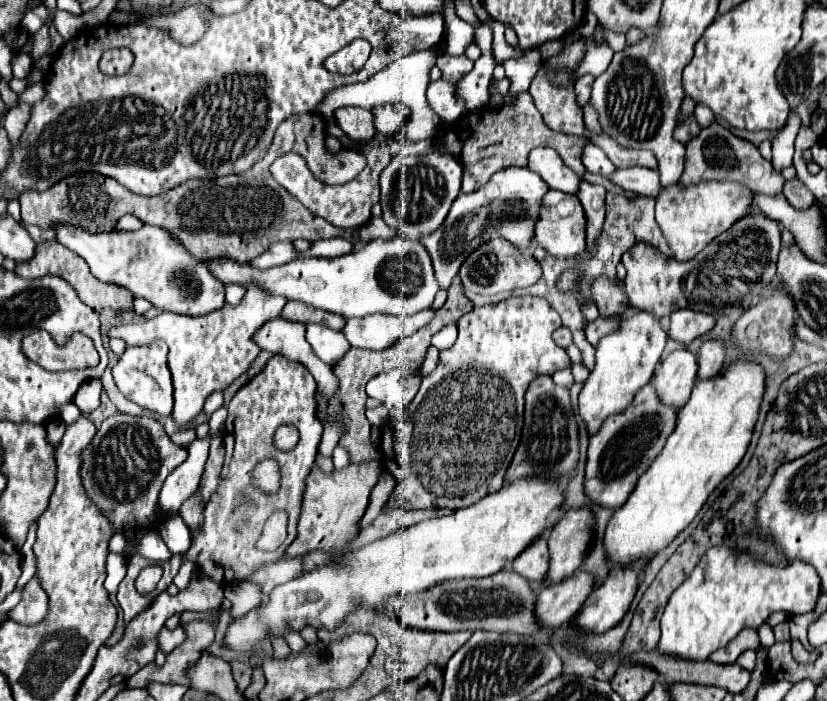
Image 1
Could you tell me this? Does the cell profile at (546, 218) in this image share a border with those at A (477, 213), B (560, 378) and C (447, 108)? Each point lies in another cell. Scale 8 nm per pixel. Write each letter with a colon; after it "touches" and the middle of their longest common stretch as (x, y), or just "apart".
A: touches (539, 215)
B: apart
C: apart

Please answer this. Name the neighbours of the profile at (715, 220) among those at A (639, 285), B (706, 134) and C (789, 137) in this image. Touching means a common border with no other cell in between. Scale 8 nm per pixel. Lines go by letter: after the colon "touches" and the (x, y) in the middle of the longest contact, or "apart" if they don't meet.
A: touches (713, 239)
B: touches (717, 180)
C: apart

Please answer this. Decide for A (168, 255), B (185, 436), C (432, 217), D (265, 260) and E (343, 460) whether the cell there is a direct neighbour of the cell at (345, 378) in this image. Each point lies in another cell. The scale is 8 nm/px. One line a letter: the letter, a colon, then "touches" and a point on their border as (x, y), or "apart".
A: apart
B: apart
C: apart
D: apart
E: touches (348, 451)

